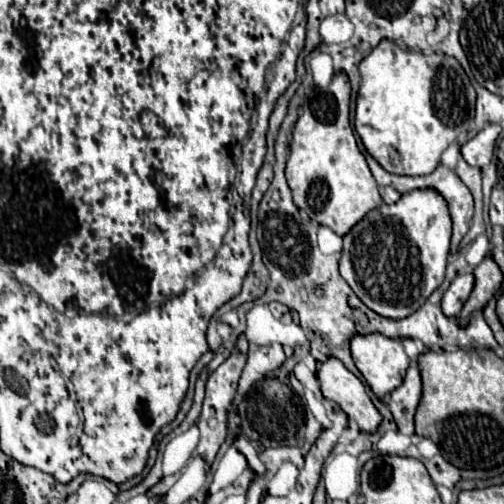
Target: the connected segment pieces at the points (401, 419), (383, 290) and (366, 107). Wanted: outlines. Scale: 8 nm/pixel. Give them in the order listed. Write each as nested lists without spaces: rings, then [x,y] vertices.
[[[412,361],[402,385],[392,391],[390,395],[390,411],[398,425],[398,431],[404,435],[414,435],[414,411],[422,397],[422,383],[420,383],[420,369],[418,363]]]
[[[432,189],[402,195],[394,205],[372,209],[344,237],[340,275],[356,297],[386,319],[404,319],[418,311],[444,281],[452,221],[448,207]]]
[[[382,41],[360,63],[360,91],[356,99],[354,127],[362,139],[364,149],[380,163],[382,169],[394,175],[428,175],[438,163],[440,155],[456,137],[474,121],[476,93],[464,69],[454,57],[428,57],[420,51],[398,49],[392,41]]]

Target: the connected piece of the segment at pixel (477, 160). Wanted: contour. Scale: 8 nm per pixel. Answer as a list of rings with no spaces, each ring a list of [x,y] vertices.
[[[486,125],[474,139],[462,145],[462,155],[466,163],[474,167],[486,167],[494,155],[494,145],[500,131],[500,125]]]

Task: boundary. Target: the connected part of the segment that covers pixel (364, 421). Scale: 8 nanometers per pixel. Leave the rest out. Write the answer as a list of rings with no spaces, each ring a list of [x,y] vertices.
[[[330,357],[326,363],[318,363],[318,381],[322,395],[336,401],[342,411],[358,423],[360,431],[376,433],[378,425],[382,423],[382,415],[354,373],[350,373],[338,359]]]

